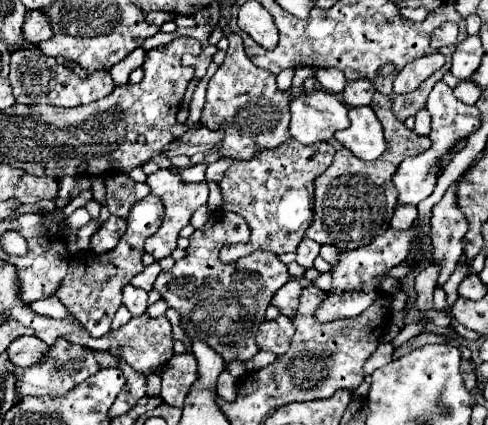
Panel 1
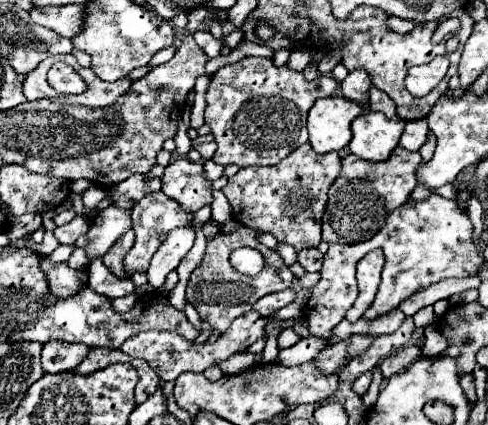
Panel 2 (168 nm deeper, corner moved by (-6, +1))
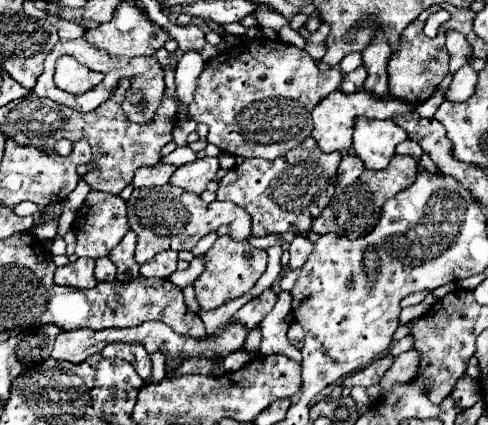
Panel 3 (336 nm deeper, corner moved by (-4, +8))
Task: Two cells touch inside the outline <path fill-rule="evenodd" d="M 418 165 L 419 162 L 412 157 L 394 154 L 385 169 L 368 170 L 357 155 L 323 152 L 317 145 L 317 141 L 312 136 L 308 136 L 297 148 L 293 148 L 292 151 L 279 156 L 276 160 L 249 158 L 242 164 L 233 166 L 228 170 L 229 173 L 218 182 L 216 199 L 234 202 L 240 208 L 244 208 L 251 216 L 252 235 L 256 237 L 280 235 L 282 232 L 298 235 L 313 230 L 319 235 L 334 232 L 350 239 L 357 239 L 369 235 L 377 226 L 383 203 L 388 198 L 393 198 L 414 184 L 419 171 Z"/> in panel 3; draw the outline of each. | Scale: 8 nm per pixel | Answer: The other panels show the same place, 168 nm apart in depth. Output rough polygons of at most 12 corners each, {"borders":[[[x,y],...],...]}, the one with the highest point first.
{"borders":[[[308,136],[276,160],[249,158],[216,199],[253,236],[309,233],[336,192],[342,152]],[[343,154],[319,235],[369,235],[383,203],[414,184],[419,162],[394,154],[368,170]]]}

